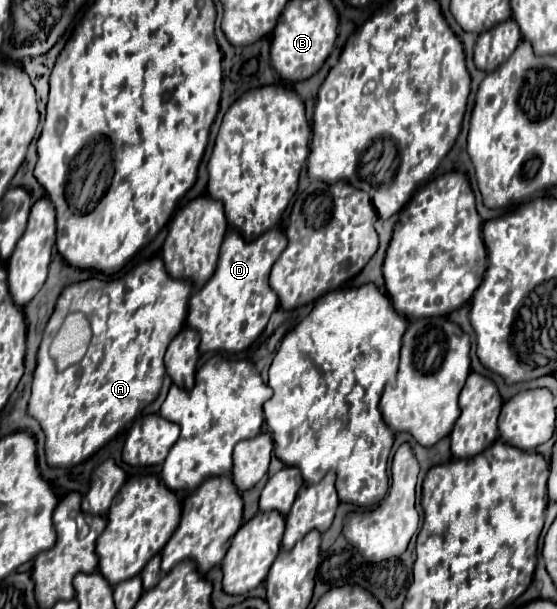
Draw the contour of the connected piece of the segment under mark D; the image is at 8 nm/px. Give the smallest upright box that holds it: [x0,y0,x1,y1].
[188,227,288,353]

